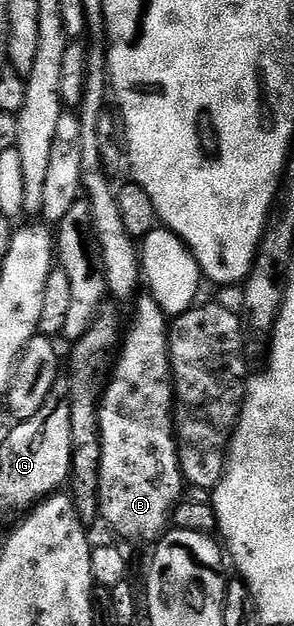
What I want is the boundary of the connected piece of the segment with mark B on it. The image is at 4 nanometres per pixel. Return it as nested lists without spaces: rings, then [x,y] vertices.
[[[150,293],[140,294],[134,307],[131,328],[126,328],[122,336],[115,366],[99,403],[99,513],[102,522],[107,522],[121,538],[151,545],[172,526],[175,508],[184,498],[185,480],[175,434],[169,317]]]

